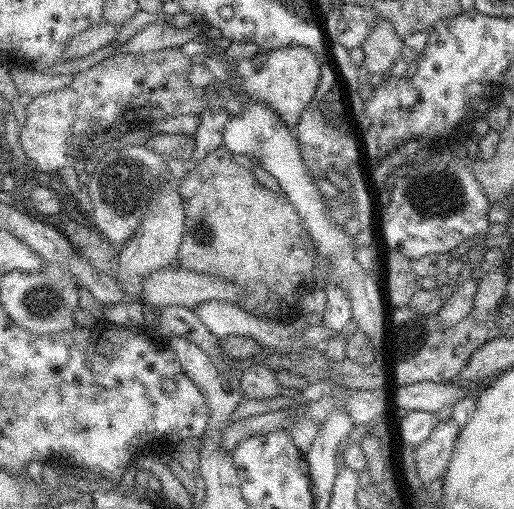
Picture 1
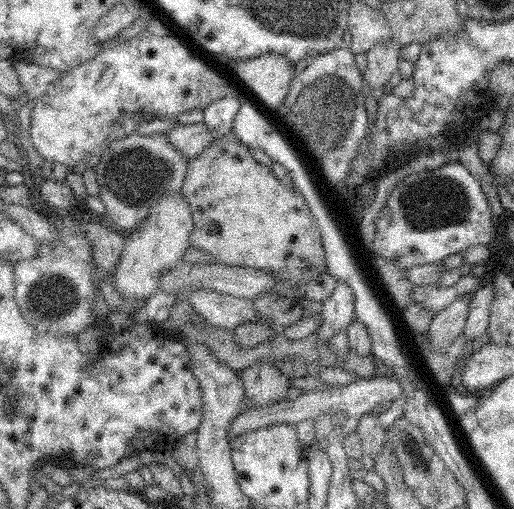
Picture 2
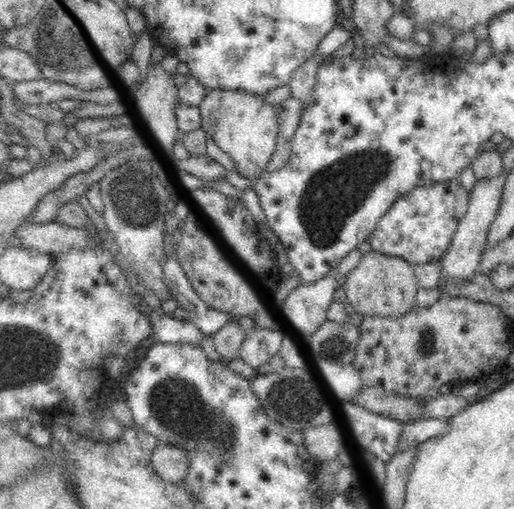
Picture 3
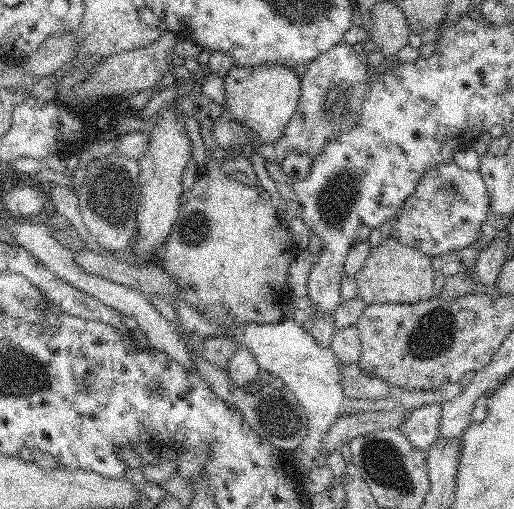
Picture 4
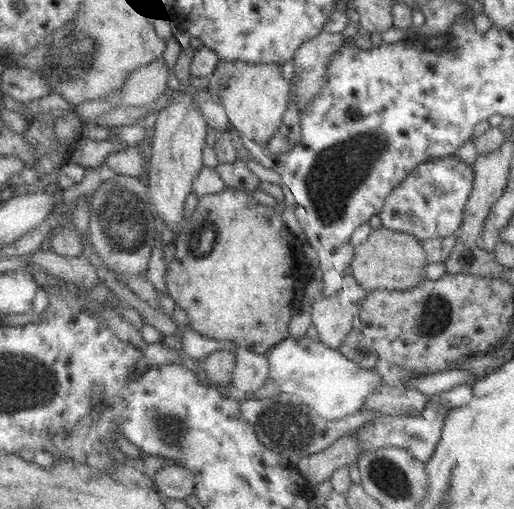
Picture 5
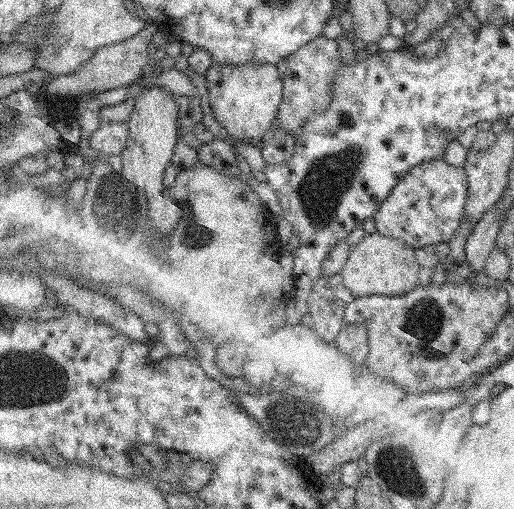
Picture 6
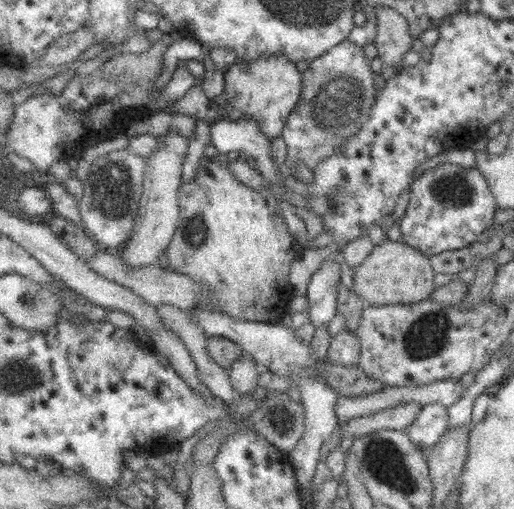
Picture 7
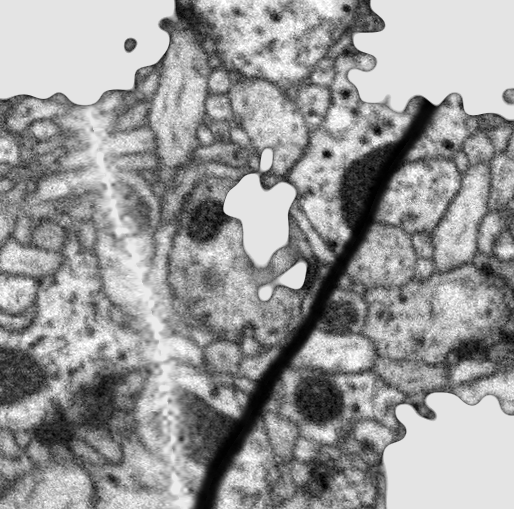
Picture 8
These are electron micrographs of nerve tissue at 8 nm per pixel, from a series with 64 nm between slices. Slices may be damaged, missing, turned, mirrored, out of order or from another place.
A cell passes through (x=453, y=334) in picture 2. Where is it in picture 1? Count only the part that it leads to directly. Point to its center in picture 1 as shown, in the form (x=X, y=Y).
(x=460, y=306)

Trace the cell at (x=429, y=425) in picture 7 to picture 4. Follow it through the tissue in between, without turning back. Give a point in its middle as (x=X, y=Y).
(x=423, y=429)

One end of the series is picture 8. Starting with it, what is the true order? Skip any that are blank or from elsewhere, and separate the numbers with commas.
8, 3, 5, 6, 4, 7, 1, 2

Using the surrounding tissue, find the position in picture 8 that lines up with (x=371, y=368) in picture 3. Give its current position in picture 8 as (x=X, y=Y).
(x=373, y=338)

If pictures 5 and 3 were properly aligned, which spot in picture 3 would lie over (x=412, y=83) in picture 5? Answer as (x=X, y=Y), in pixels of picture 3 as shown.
(x=411, y=103)

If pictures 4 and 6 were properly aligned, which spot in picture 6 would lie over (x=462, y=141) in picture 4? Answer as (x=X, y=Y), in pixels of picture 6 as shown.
(x=446, y=133)

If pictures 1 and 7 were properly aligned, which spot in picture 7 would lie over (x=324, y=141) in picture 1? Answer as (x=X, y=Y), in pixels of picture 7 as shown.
(x=306, y=145)

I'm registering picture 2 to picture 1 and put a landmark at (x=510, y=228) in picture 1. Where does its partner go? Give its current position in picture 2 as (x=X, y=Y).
(x=511, y=233)

